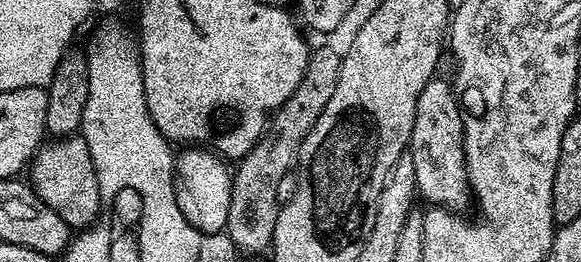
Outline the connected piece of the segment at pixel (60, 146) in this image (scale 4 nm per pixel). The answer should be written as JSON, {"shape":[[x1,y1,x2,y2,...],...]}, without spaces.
{"shape":[[59,136,54,140,44,141,29,163,30,170,29,182,33,187,34,197,53,208,53,212,57,212,57,216,61,216,67,226,87,228,98,219,95,217,99,214,101,195,97,171,93,168,89,148,81,136]]}

